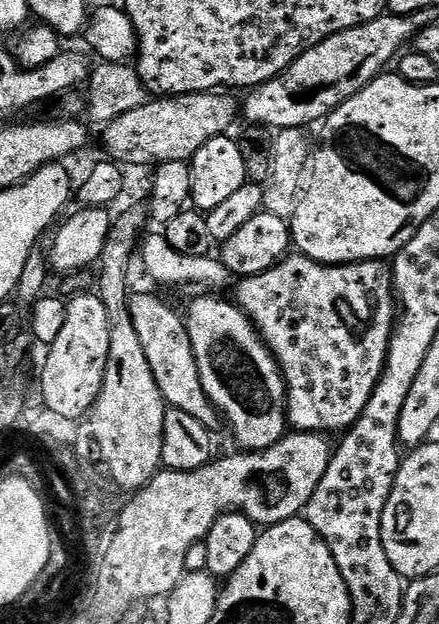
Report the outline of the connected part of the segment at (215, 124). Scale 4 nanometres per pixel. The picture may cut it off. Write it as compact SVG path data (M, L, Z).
M210 92L208 94L174 94L172 98L154 97L152 100L145 101L141 107L132 108L131 111L125 112L117 119L104 123L103 130L105 135L102 136L101 142L105 145L105 150L112 161L120 164L122 167L130 168L129 166L149 166L148 168L156 168L162 166L165 162L188 162L192 163L195 152L199 152L199 148L203 148L203 144L207 144L207 140L215 140L216 138L228 135L230 133L229 125L236 118L239 118L239 102L232 98L232 93L229 92Z

